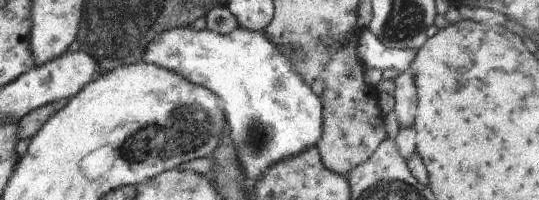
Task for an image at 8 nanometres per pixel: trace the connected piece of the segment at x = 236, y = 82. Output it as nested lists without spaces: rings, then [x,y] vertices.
[[[236,26],[233,32],[220,35],[208,28],[170,28],[146,46],[142,61],[178,72],[188,81],[207,87],[219,95],[226,111],[227,125],[238,151],[243,175],[249,184],[257,182],[278,162],[300,155],[317,145],[323,135],[323,100],[312,91],[306,80],[296,71],[296,59],[289,50],[273,44],[263,31],[250,31]]]

